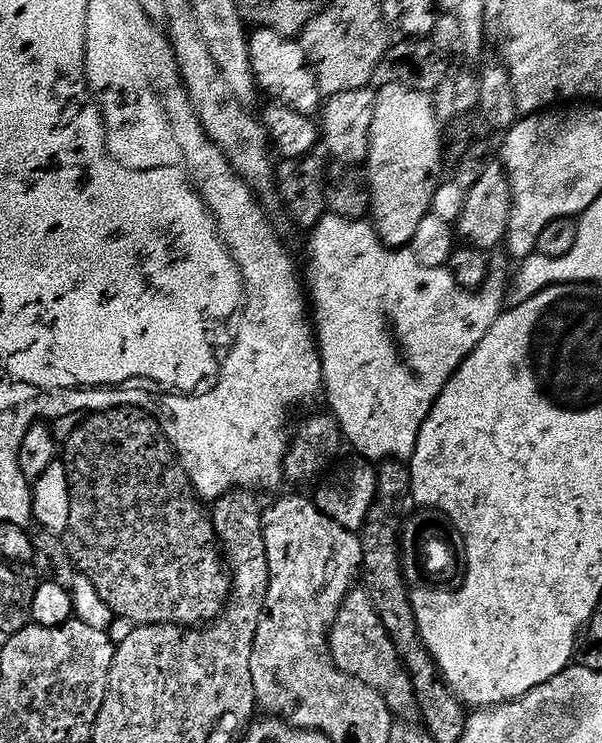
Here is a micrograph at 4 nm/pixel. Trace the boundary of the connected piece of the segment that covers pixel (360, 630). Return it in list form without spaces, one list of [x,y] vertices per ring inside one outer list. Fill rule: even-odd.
[[[352,590],[341,602],[341,608],[328,631],[327,651],[338,670],[350,678],[360,679],[366,687],[376,691],[389,713],[408,712],[411,708],[413,711],[417,707],[416,692],[412,689],[408,670],[392,644],[386,626],[382,626],[380,615],[376,613],[367,591]]]

